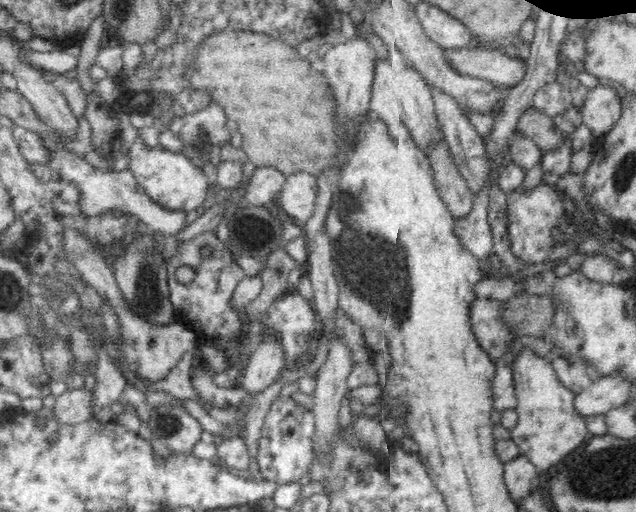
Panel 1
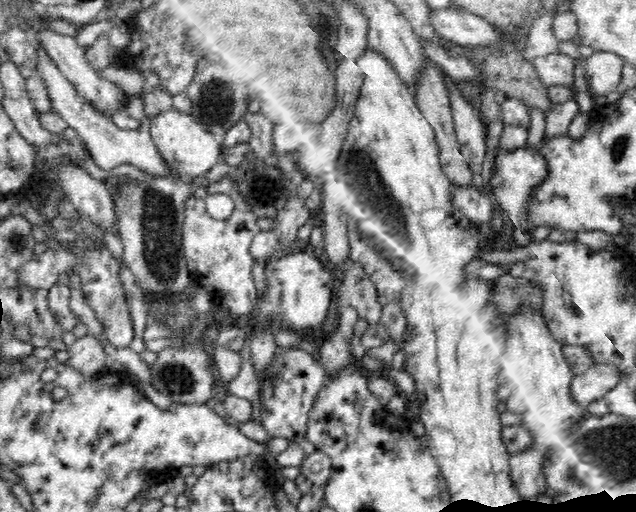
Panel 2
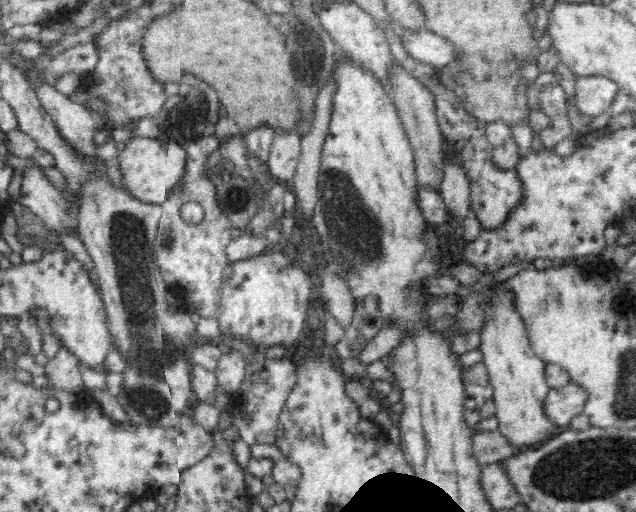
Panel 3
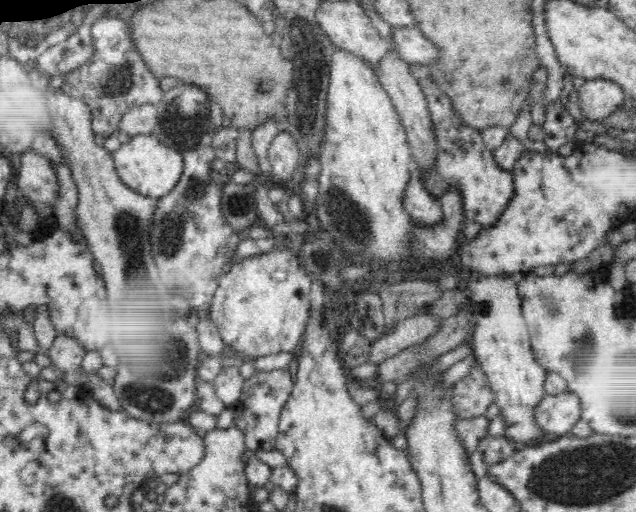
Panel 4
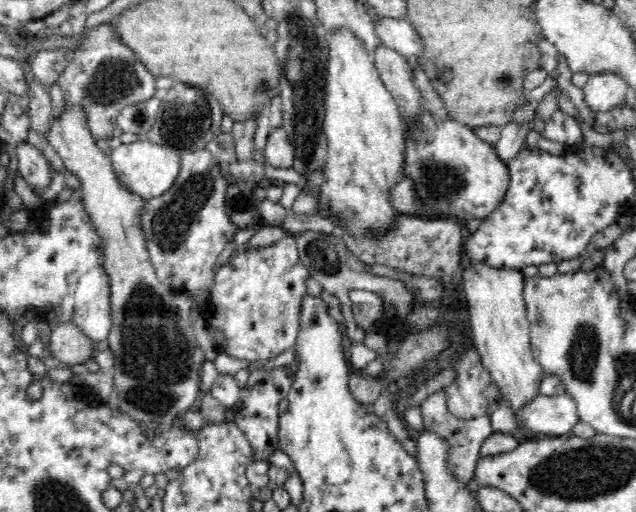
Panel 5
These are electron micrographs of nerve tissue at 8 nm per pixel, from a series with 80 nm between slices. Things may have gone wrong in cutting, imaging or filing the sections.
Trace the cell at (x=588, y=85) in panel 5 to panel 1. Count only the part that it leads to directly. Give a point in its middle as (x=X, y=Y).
(x=602, y=109)

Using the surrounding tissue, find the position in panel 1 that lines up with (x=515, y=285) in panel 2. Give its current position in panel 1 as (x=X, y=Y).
(x=511, y=304)

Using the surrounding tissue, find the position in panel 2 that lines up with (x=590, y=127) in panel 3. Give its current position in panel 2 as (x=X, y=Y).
(x=603, y=100)

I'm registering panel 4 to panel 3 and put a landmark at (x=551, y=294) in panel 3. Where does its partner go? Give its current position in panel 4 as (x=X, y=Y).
(x=551, y=301)

